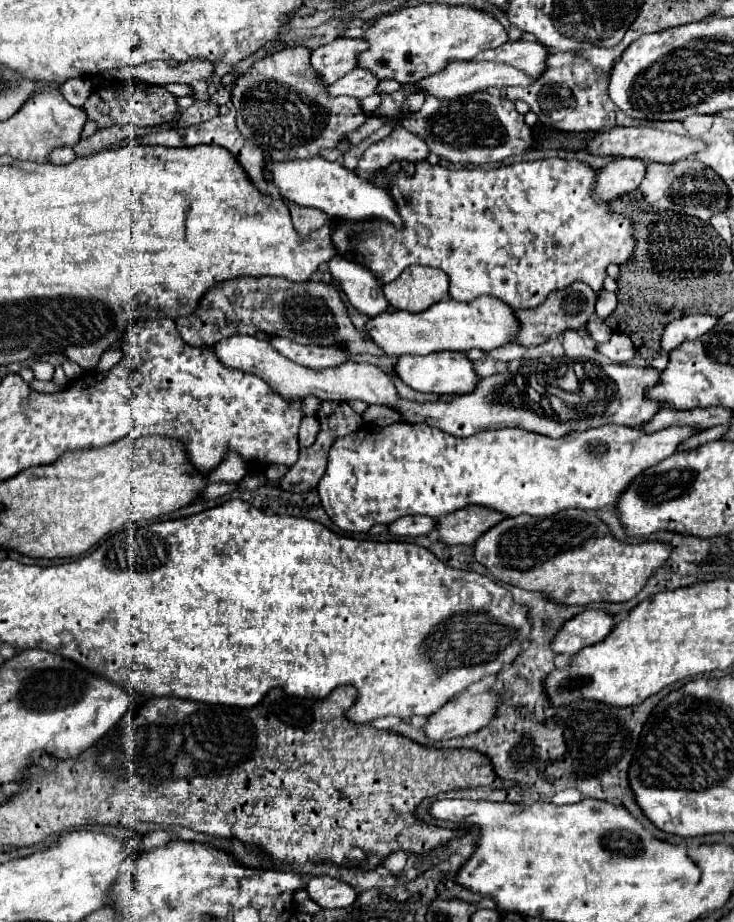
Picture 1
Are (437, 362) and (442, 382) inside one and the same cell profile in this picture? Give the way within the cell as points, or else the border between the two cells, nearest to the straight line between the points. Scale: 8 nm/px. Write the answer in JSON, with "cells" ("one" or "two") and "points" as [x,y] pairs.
{"cells":"one","points":[[446,366]]}

